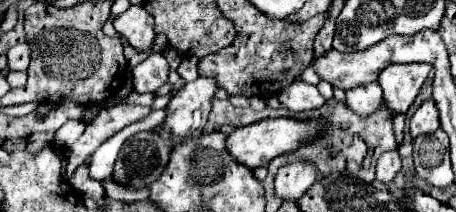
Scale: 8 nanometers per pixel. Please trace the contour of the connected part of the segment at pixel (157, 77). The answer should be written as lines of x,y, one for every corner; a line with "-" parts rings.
151,54
145,62
133,68
131,80
137,92
157,92
169,80
169,64
163,54

